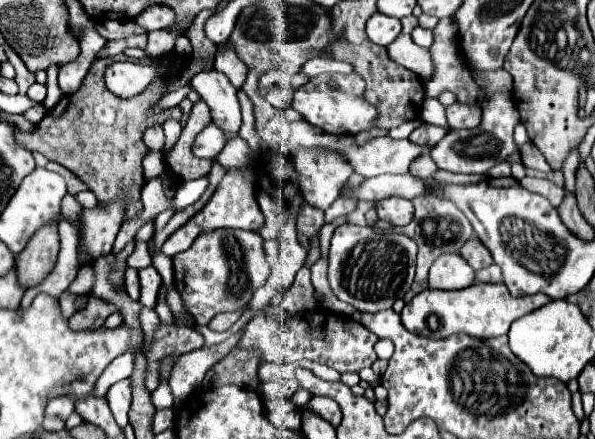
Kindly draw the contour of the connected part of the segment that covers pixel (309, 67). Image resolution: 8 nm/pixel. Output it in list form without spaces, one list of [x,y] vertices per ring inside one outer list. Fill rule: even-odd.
[[[313,58],[313,60],[307,60],[303,66],[301,66],[301,72],[307,74],[309,78],[315,78],[319,74],[325,74],[325,72],[341,72],[341,74],[351,74],[351,66],[345,64],[345,62],[335,62],[335,60],[321,60],[321,58]]]

